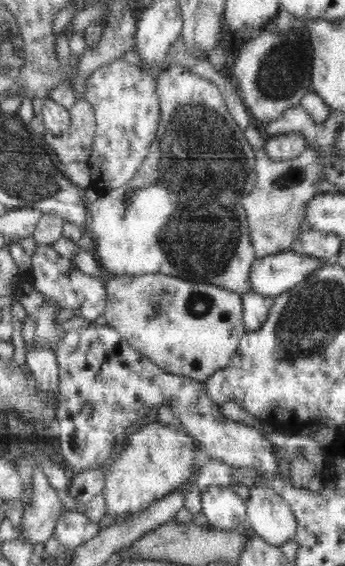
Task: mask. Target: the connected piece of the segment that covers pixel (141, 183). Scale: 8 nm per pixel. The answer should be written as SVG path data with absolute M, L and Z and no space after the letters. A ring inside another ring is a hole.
M172 64L156 79L159 97L159 122L156 141L144 157L135 176L124 185L104 192L94 203L88 204L89 234L94 240L94 254L105 277L162 273L194 282L216 284L242 295L253 290L248 278L256 252L250 240L246 210L237 200L252 193L256 187L255 149L250 146L214 82L192 73L186 67ZM198 175L198 183L186 183ZM226 199L232 203L226 205Z

